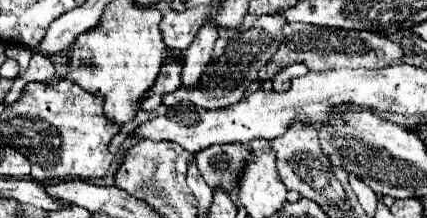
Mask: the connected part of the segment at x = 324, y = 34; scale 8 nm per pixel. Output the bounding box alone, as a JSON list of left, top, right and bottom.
[259,22,403,80]

